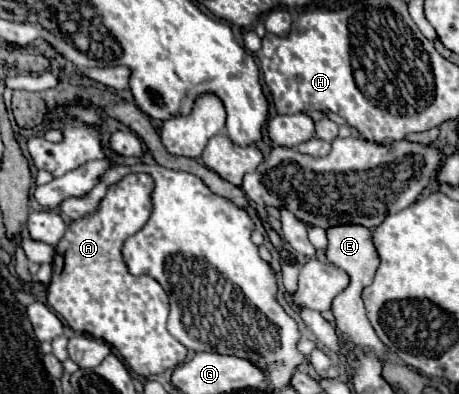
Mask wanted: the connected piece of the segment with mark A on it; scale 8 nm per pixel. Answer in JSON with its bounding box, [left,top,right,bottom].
[48,172,188,378]

